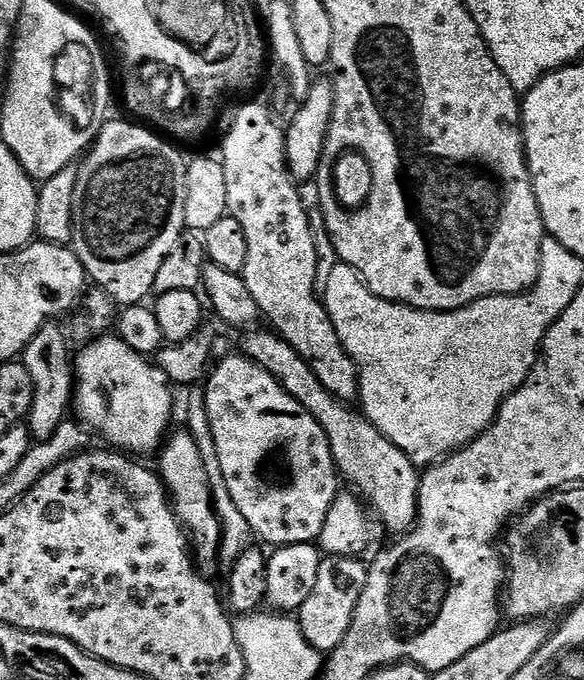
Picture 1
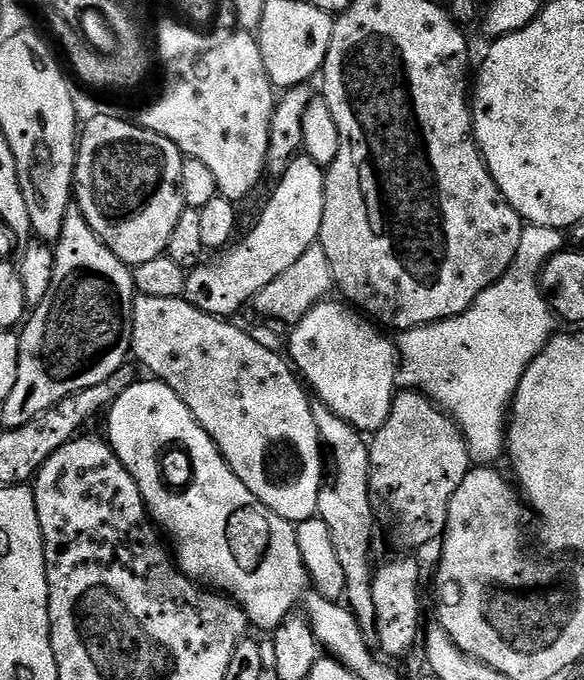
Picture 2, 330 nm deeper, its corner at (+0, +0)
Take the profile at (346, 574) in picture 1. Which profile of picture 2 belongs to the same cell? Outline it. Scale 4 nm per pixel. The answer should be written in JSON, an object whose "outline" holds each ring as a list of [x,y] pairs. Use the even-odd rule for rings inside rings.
{"outline":[[[415,390],[397,391],[392,400],[392,413],[371,437],[368,457],[369,489],[373,493],[381,492],[384,495],[384,504],[390,511],[400,512],[400,544],[404,547],[401,549],[416,550],[412,548],[424,548],[431,540],[439,541],[448,521],[450,498],[454,498],[454,490],[462,486],[462,478],[466,478],[468,471],[474,467],[472,452],[455,420],[424,393]]]}

